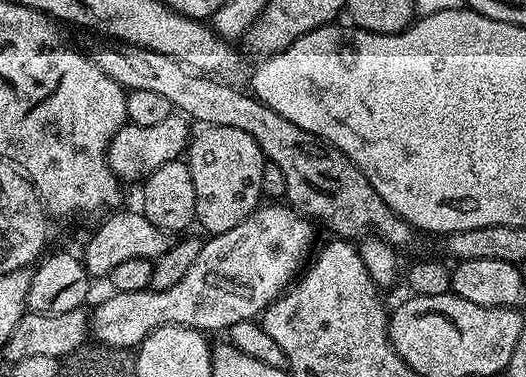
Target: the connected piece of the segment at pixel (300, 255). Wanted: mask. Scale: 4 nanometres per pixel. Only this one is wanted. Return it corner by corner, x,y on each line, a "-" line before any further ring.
289,205
283,207
266,207
255,209
250,216
244,221
240,221
240,225
236,225
232,229
228,229
219,235
210,235
209,238
203,242
200,251
200,257
196,259
196,265
192,265
192,269
188,269
188,273
183,280
178,281
176,285
172,285
172,289
164,289
163,291
156,291
147,289
145,291
137,291
136,293
124,293
123,291
111,294
111,299
106,299
98,307
98,312
93,312
92,315
92,335
99,344
108,347
125,347
127,349
137,348
150,336
151,331
155,331
157,327
191,327
203,333
211,333
210,331
222,331
234,327
237,323
248,323
257,320
262,312
270,307
282,296
282,292
298,278
300,272
303,270
304,264
311,258
312,252
315,250
316,242
314,243
314,227
315,224
307,219
305,215
294,210

